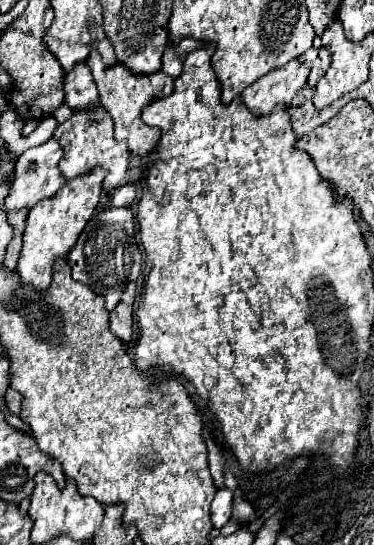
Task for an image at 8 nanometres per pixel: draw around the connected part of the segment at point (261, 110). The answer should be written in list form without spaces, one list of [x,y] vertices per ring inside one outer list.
[[[298,59],[288,61],[282,69],[274,69],[242,91],[242,101],[254,117],[270,115],[276,105],[290,105],[294,95],[306,85],[310,67]]]

